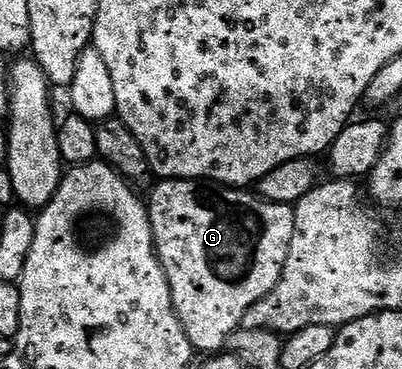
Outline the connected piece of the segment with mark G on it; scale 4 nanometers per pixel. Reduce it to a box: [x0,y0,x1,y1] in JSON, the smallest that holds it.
[146,178,294,351]

